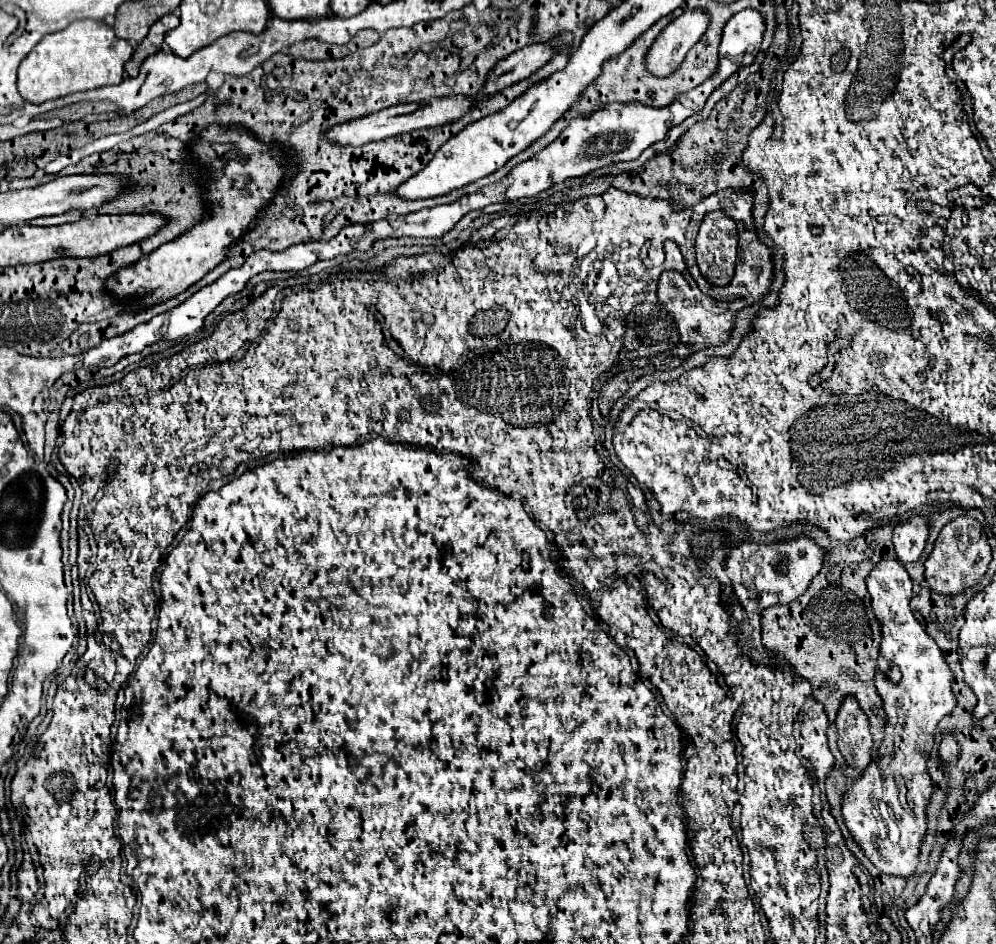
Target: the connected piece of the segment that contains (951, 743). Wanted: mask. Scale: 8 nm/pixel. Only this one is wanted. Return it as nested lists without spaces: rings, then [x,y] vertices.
[[[943,733],[943,741],[941,741],[941,747],[939,747],[939,755],[943,759],[943,763],[951,763],[957,759],[959,755],[959,745],[955,741],[955,737],[951,733]]]

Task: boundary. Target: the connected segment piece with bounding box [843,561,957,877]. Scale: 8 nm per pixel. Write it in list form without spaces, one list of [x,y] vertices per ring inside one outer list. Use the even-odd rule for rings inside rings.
[[[881,561],[867,575],[865,583],[873,611],[883,625],[875,685],[887,711],[887,729],[879,755],[873,757],[855,785],[843,795],[843,819],[853,839],[879,871],[911,877],[919,865],[919,849],[927,833],[925,809],[933,795],[933,779],[927,771],[927,761],[935,743],[933,733],[937,723],[955,709],[957,697],[951,689],[953,673],[945,661],[945,653],[909,609],[911,579],[905,567],[899,561]],[[891,665],[897,665],[903,675],[899,685],[887,679]]]

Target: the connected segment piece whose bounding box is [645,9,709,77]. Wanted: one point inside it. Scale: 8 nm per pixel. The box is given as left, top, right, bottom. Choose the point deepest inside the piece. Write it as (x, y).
(669, 49)

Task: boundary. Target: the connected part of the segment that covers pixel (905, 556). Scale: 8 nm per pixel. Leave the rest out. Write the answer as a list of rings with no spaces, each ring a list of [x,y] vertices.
[[[915,517],[913,521],[899,525],[895,529],[895,551],[901,563],[909,563],[909,561],[917,561],[925,541],[929,535],[929,525],[923,517]]]

